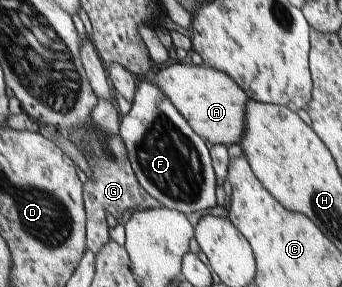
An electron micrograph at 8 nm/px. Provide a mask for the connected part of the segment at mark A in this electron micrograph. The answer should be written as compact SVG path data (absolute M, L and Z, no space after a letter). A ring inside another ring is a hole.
M172 60L156 75L155 85L171 101L200 138L210 144L239 144L243 138L247 94L227 74L196 66L188 61Z

